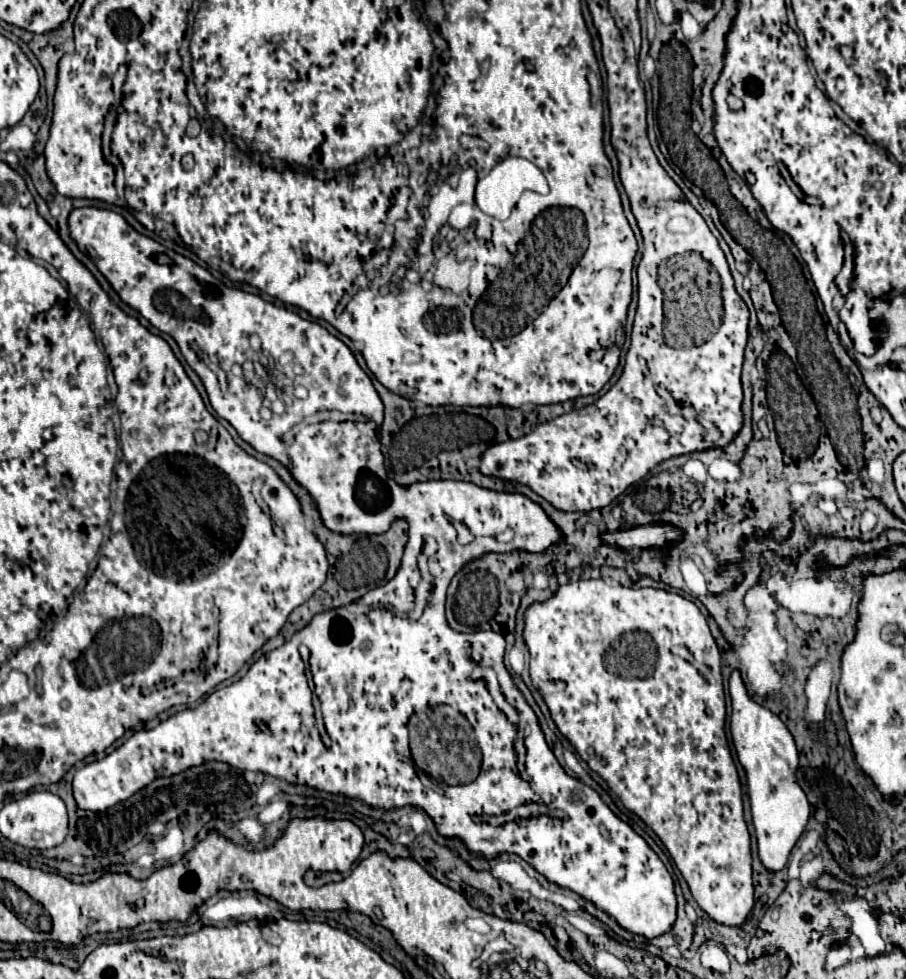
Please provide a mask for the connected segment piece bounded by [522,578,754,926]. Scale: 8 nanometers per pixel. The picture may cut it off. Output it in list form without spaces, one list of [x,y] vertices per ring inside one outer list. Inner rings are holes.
[[[602,578],[598,580],[576,580],[568,584],[560,584],[556,592],[544,600],[534,602],[524,612],[524,642],[530,652],[530,678],[532,684],[540,690],[552,720],[556,722],[558,730],[574,744],[580,758],[588,762],[588,766],[600,774],[608,786],[620,796],[622,804],[638,814],[664,842],[668,848],[672,860],[676,862],[678,870],[682,872],[684,880],[690,886],[690,892],[698,906],[716,922],[728,924],[728,926],[740,926],[752,906],[754,906],[754,886],[752,886],[752,856],[750,856],[750,834],[744,822],[742,812],[742,788],[738,780],[738,772],[728,748],[724,720],[726,720],[726,696],[722,686],[722,674],[720,674],[720,650],[708,630],[704,614],[698,610],[698,606],[692,600],[686,600],[678,592],[672,590],[660,590],[660,588],[626,588],[626,586],[610,586]],[[654,634],[660,634],[660,648],[656,646]]]

